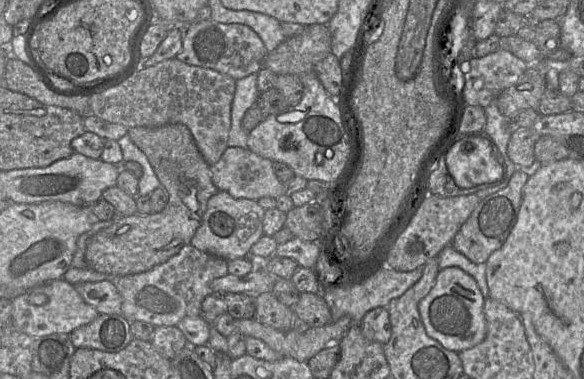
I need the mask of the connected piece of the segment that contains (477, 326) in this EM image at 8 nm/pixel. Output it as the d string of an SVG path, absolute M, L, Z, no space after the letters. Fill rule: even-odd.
M449 266L439 271L434 287L419 302L418 310L427 334L444 348L460 352L485 338L484 302L476 280L461 268Z

